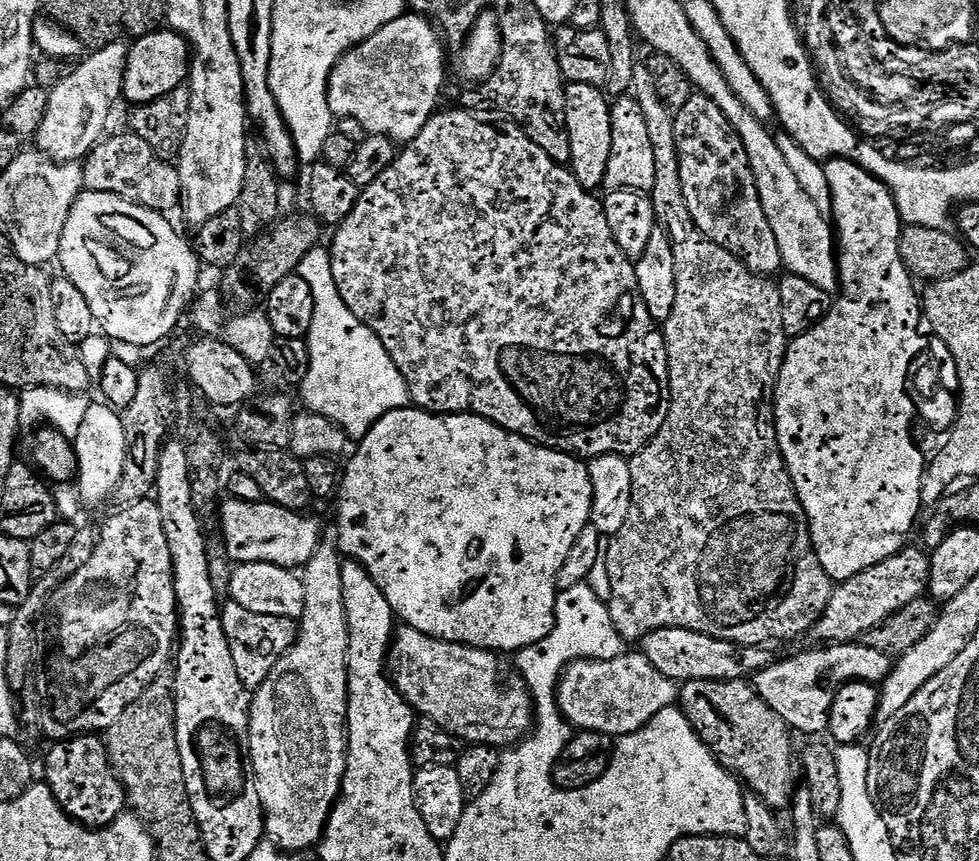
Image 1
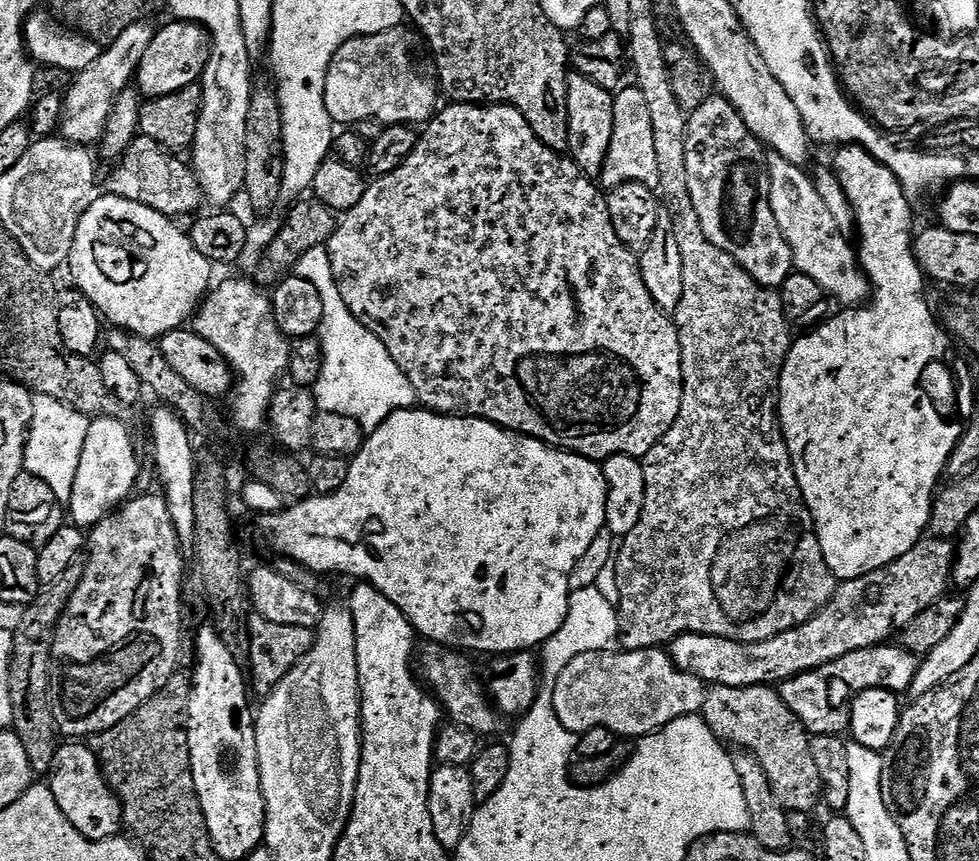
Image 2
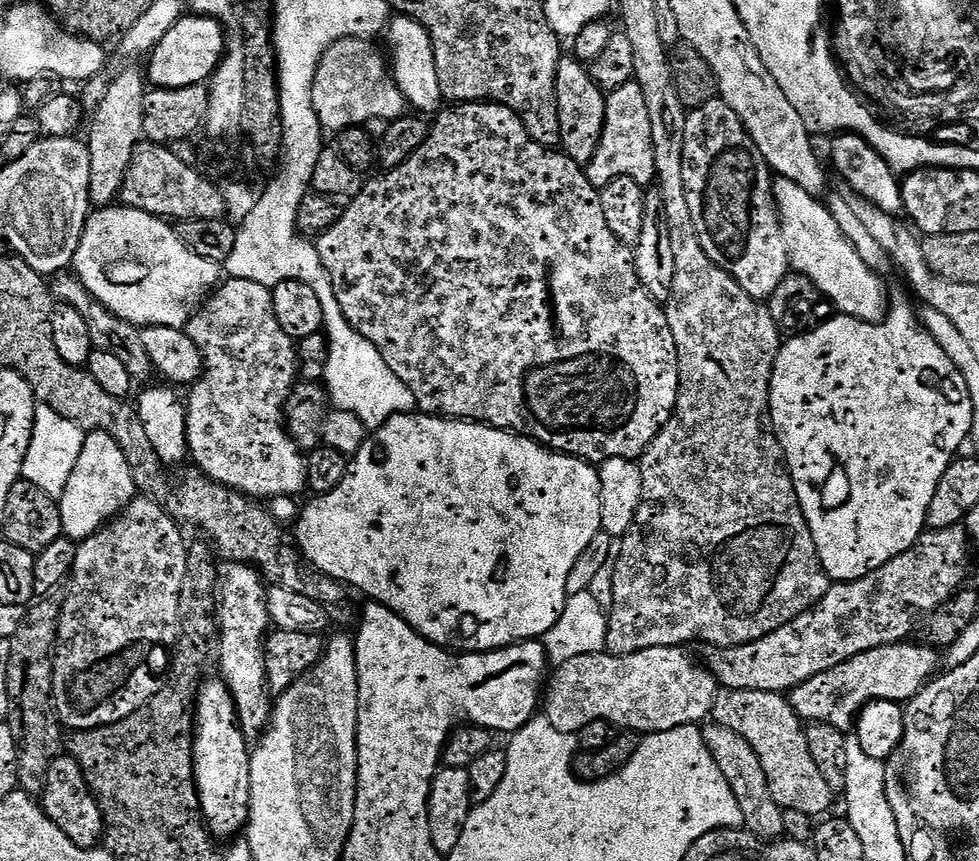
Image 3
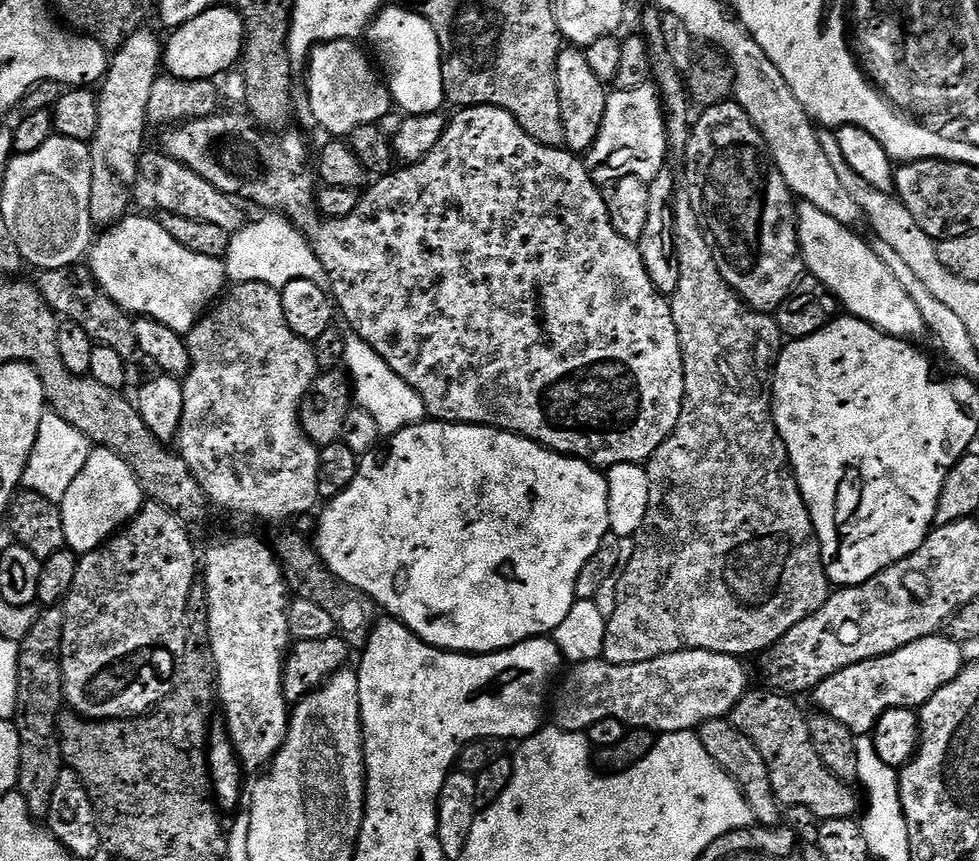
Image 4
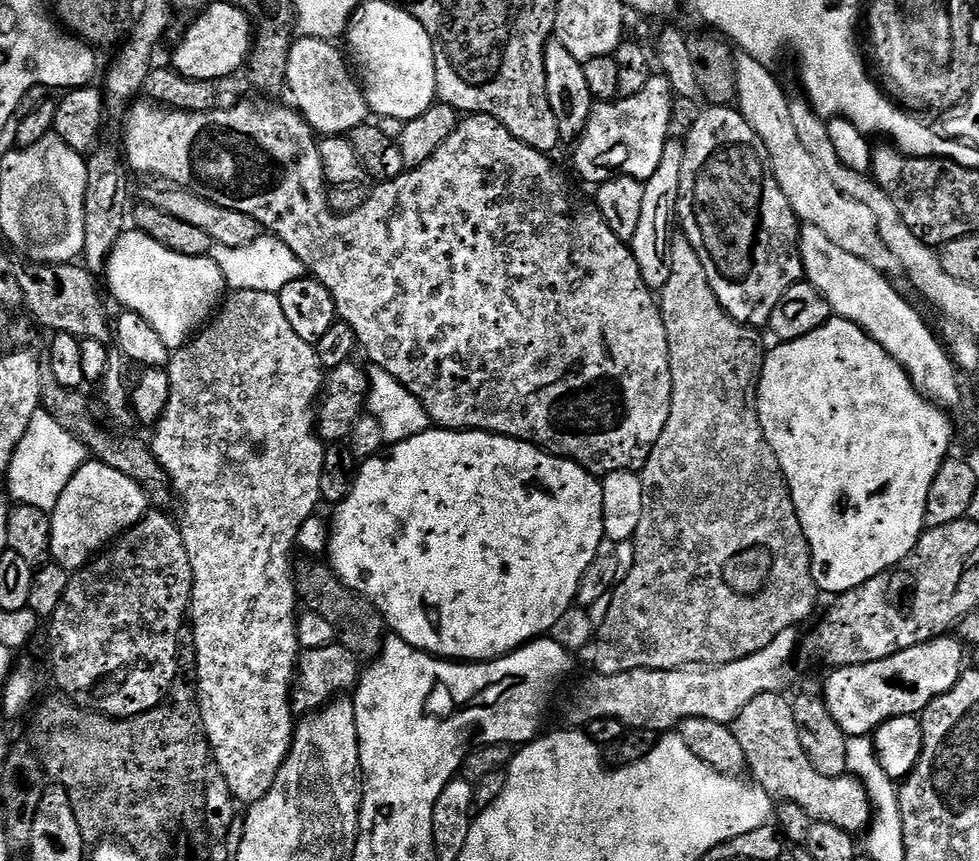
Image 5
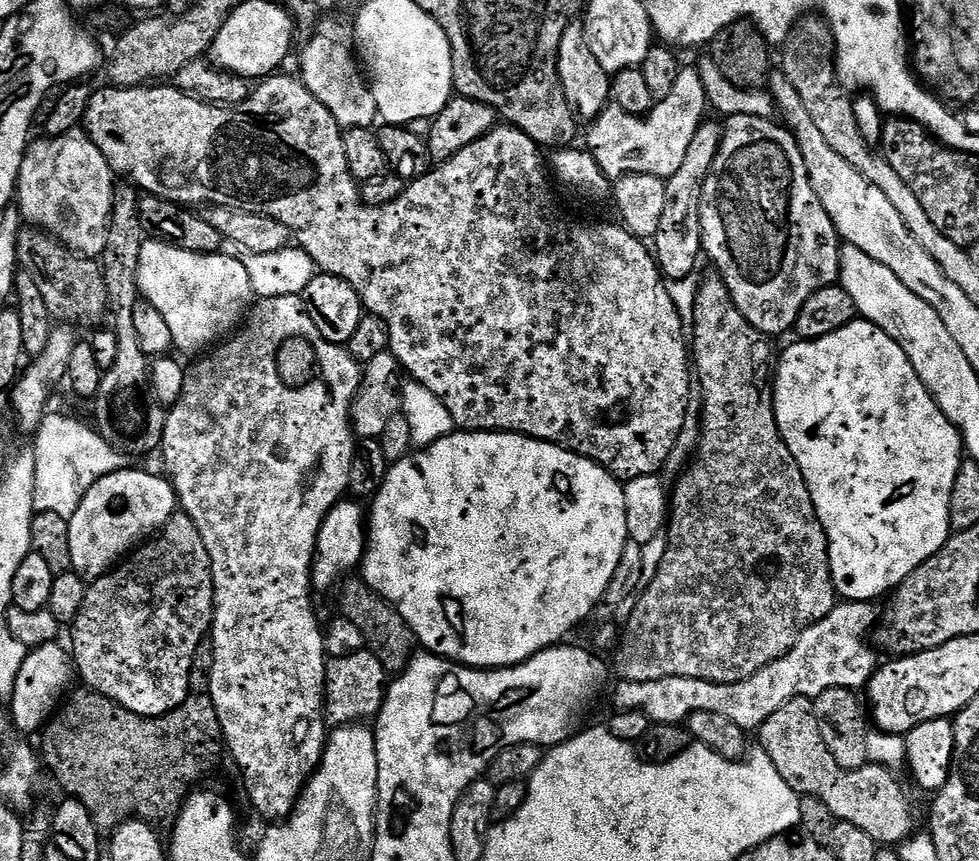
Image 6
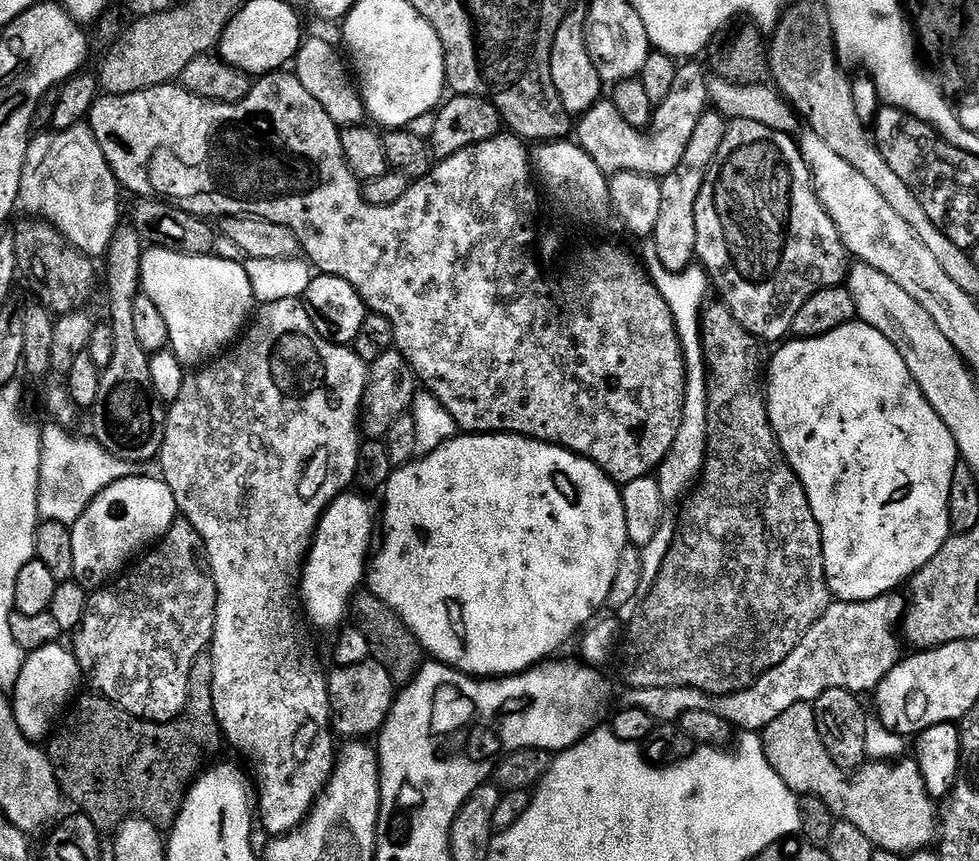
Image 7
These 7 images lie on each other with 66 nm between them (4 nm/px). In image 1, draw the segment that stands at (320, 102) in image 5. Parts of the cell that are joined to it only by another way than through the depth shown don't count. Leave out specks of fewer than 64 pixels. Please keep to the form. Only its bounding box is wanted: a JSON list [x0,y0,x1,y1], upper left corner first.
[328,14,445,146]

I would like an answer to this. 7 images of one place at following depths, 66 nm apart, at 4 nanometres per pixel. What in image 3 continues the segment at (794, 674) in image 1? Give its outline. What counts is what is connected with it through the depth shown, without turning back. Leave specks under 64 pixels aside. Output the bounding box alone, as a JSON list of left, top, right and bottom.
[790,642,937,734]

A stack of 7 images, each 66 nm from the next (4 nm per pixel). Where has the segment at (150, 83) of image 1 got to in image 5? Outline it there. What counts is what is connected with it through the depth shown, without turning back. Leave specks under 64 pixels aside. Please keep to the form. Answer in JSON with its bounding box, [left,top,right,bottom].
[174,2,254,81]

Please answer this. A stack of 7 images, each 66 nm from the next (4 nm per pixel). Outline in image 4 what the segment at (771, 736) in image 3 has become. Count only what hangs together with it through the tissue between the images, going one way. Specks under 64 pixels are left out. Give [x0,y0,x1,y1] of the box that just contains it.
[730,694,856,822]

